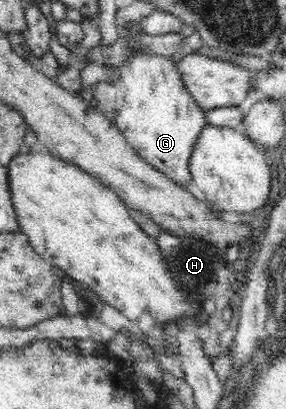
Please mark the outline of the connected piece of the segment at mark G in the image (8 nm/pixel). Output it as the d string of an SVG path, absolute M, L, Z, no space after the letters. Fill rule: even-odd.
M136 52L124 64L120 64L119 79L113 83L118 89L114 121L138 155L180 186L191 188L190 158L207 120L205 111L196 104L185 87L175 64L171 57L154 56L145 52Z

